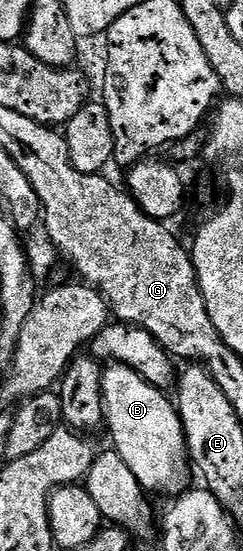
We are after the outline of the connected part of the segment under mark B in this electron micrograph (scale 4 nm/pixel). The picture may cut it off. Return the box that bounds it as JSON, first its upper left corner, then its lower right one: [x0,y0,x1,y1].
[103,363,193,498]

